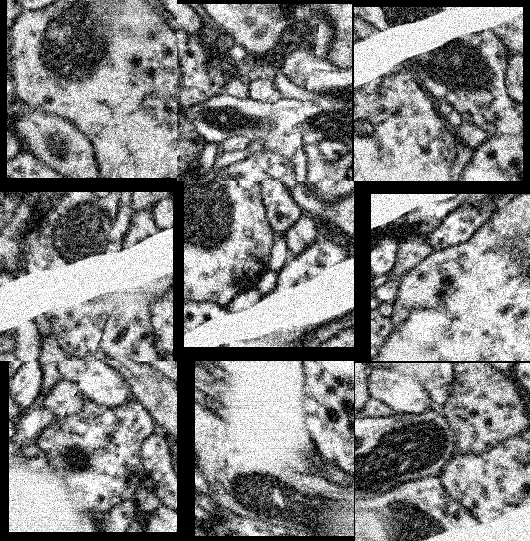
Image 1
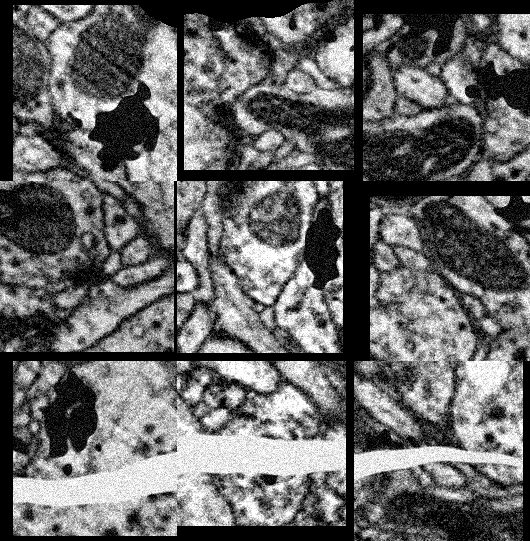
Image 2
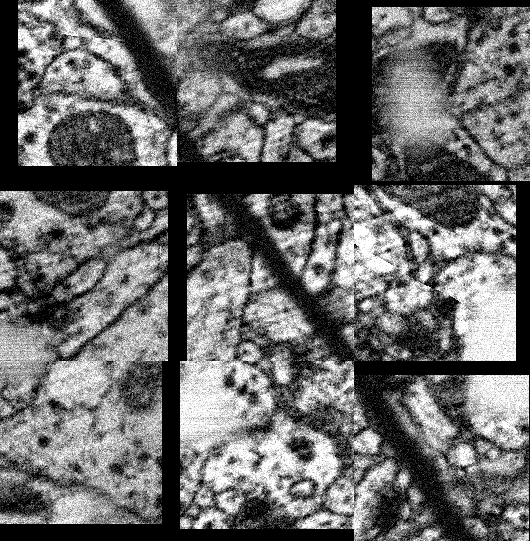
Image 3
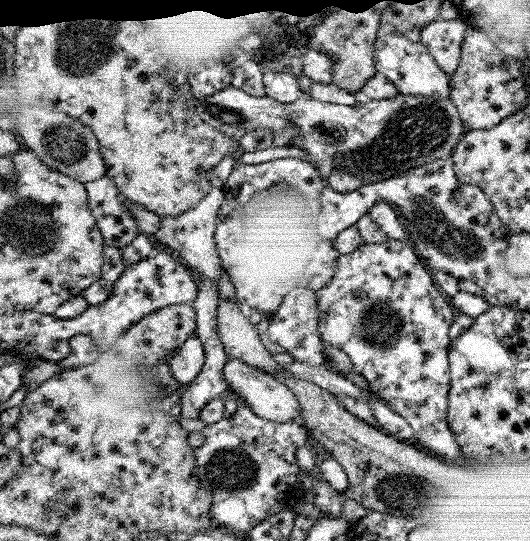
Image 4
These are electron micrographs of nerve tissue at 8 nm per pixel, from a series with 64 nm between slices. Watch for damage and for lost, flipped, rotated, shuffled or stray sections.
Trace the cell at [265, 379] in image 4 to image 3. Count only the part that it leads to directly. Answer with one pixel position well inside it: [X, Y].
[284, 315]

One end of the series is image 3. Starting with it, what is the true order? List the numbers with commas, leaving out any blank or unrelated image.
3, 2, 1, 4

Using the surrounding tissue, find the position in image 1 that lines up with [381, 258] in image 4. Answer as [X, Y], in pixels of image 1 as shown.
[384, 84]

